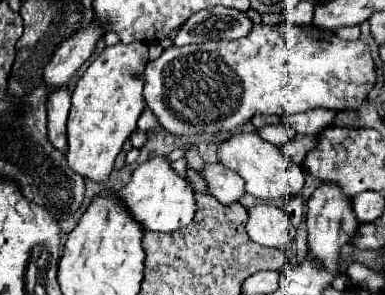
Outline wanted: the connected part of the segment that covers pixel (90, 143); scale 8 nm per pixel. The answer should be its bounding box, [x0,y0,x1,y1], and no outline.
[68,43,148,181]

